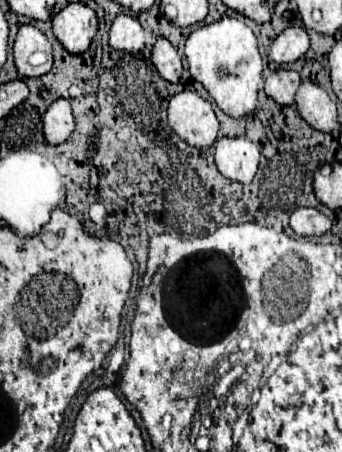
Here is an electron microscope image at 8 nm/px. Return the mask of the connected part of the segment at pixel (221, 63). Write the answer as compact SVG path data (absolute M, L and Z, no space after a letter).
M224 16L212 24L196 28L184 48L190 74L200 82L208 94L214 98L216 106L232 116L242 118L254 112L258 104L258 90L262 84L262 56L254 32L244 24L244 20L234 16Z

